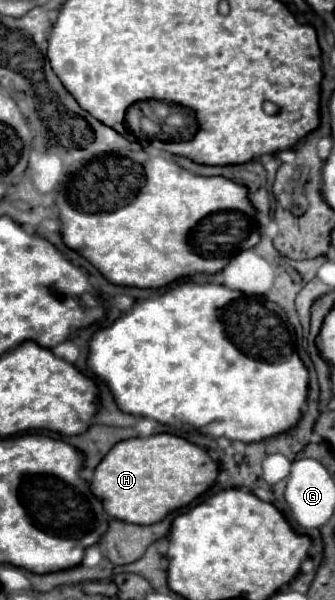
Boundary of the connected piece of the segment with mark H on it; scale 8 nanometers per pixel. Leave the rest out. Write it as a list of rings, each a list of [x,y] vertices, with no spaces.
[[[159,433],[153,437],[135,437],[117,443],[97,465],[91,489],[103,501],[105,511],[115,519],[151,525],[163,521],[171,511],[189,505],[193,499],[211,489],[217,475],[219,465],[203,447],[171,433]]]

